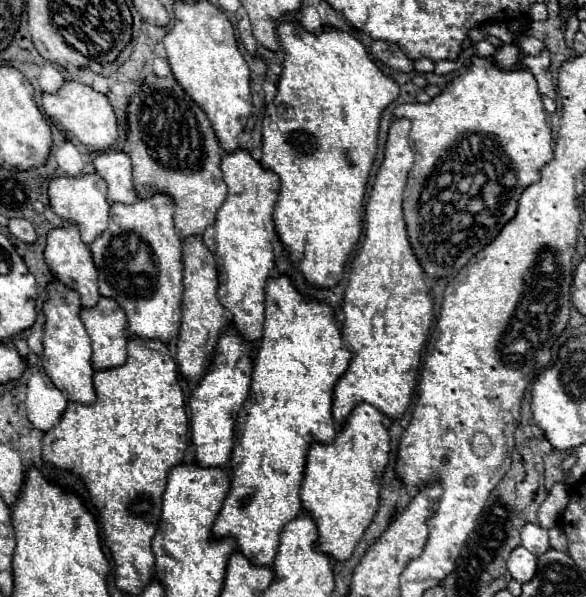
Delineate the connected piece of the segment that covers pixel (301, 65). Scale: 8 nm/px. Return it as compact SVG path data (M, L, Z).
M288 20L278 24L278 38L284 48L282 76L278 94L266 108L262 122L262 166L280 176L274 224L302 274L312 284L330 288L340 282L344 262L362 234L362 202L376 158L378 124L382 110L398 98L398 84L378 68L362 42L348 32L330 26L324 26L322 32L308 32L300 22Z

